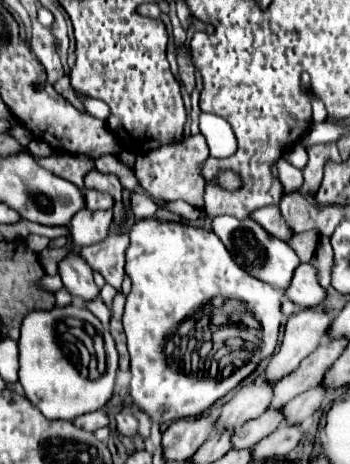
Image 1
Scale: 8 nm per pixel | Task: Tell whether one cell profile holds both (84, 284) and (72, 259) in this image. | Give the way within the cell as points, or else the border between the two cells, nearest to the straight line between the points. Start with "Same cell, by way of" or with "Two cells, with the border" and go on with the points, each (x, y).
Same cell, by way of (82, 273)

